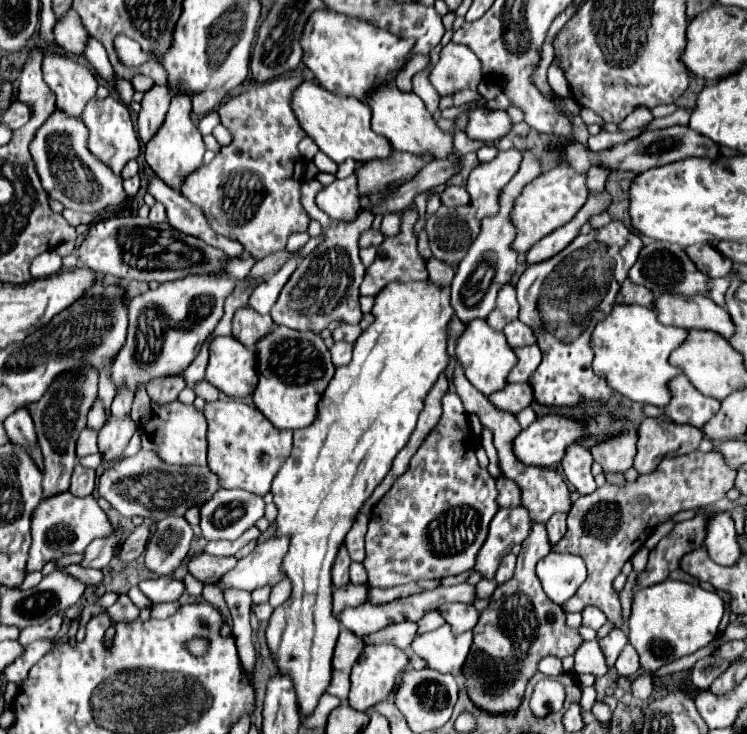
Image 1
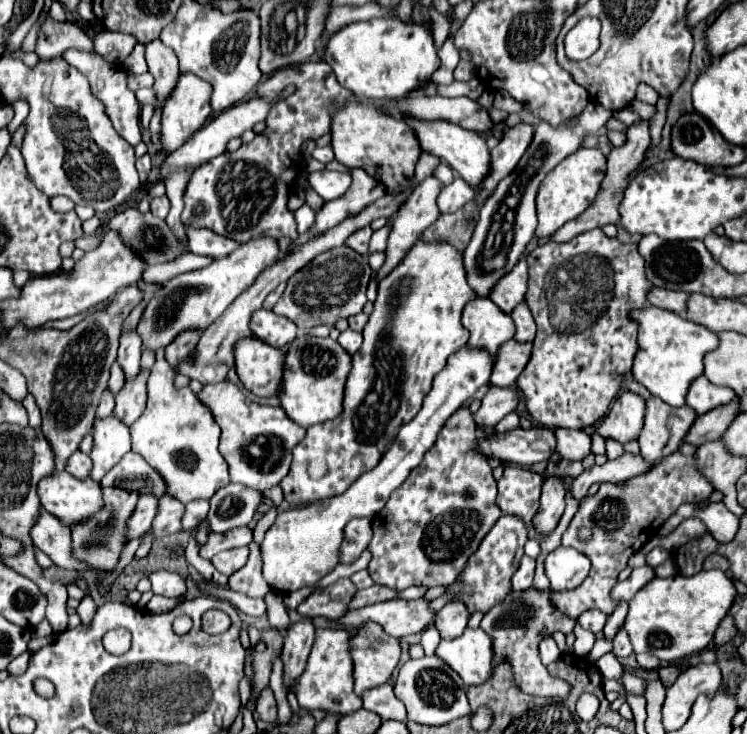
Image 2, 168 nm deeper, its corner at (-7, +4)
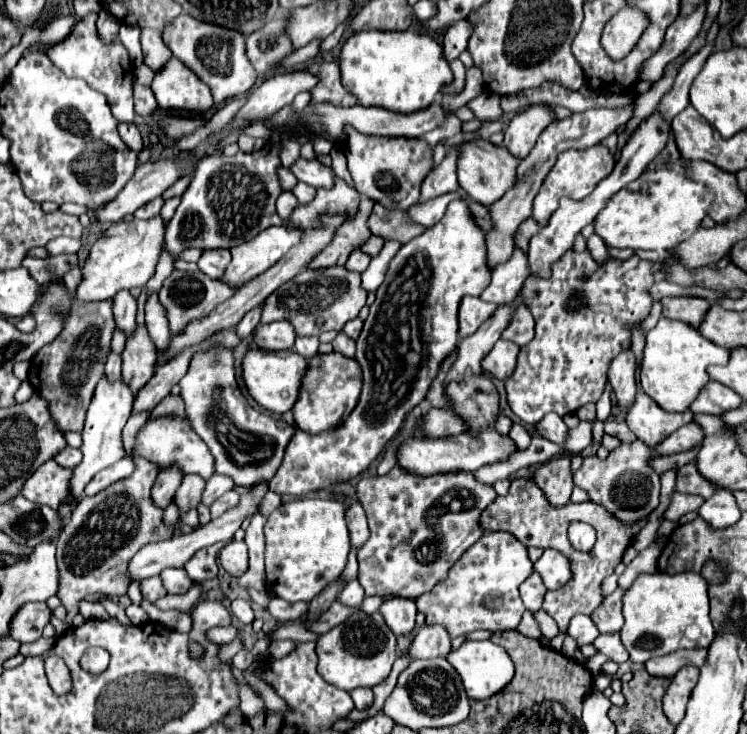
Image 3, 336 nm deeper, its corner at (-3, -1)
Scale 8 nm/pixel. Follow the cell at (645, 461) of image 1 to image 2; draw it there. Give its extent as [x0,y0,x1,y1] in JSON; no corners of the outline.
[638,398,696,464]

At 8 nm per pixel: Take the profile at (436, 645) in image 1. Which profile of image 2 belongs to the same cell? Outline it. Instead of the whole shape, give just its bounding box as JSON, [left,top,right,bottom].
[434,628,492,684]

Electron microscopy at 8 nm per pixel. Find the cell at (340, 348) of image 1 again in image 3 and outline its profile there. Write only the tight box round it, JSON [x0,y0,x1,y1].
[332,331,356,357]

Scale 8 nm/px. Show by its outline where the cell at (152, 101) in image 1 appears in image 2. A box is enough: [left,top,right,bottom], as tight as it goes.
[146,40,180,108]

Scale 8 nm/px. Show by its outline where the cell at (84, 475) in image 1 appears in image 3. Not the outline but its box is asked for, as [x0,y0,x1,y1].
[54,447,82,467]

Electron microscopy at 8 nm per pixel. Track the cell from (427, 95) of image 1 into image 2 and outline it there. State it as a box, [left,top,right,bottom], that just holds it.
[430,38,460,86]

